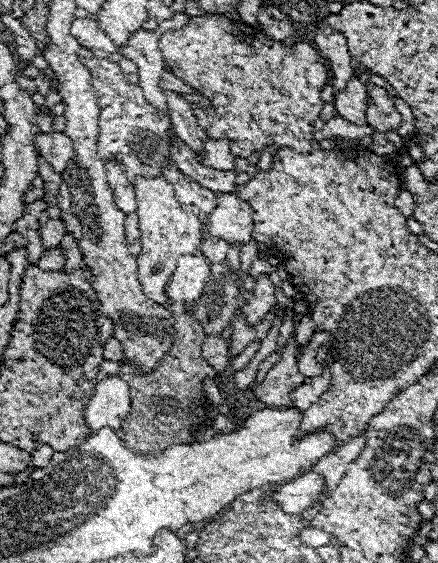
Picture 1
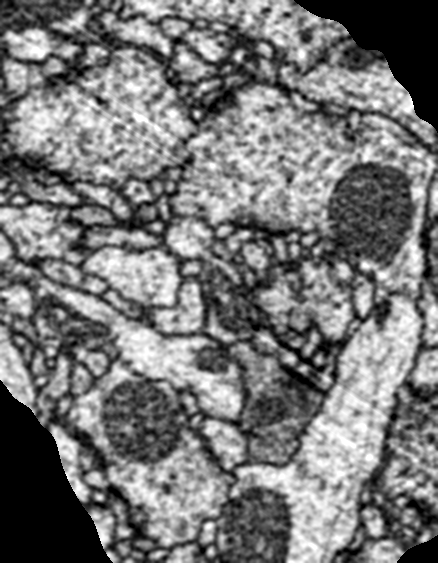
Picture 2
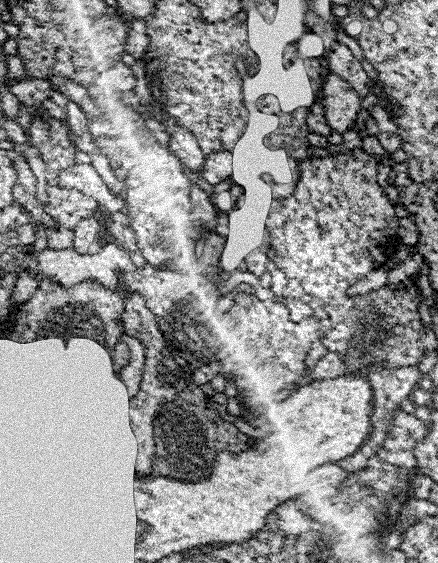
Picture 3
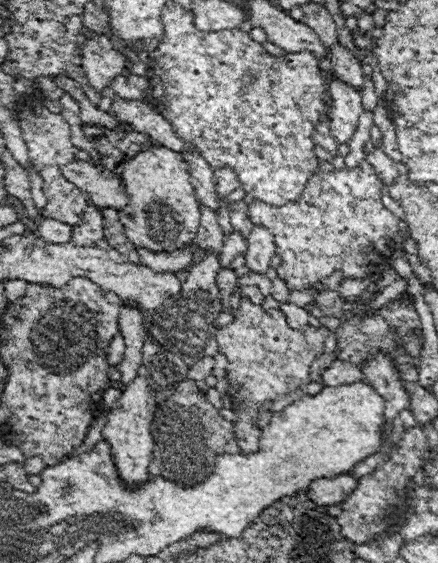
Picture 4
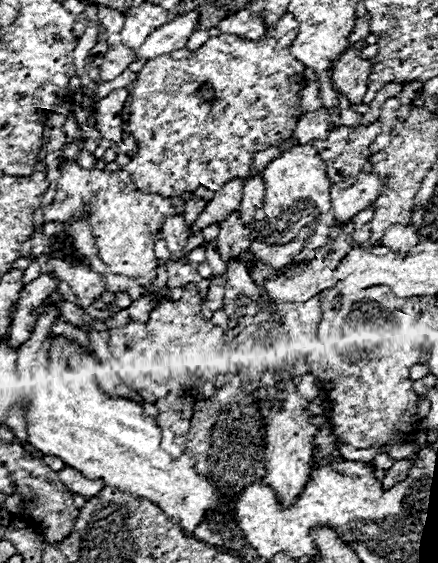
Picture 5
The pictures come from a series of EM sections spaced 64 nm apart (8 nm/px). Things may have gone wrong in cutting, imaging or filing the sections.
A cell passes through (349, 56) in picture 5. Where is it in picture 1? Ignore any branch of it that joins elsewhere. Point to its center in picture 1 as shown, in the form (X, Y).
(126, 11)

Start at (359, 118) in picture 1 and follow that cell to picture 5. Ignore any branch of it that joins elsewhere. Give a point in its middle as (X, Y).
(109, 110)

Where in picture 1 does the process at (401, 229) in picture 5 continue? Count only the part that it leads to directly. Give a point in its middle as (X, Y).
(52, 260)

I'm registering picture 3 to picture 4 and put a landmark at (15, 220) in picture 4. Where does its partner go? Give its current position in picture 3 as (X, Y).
(19, 227)

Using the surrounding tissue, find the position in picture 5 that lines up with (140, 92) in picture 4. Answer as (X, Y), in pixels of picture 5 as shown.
(316, 97)

